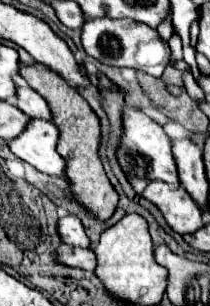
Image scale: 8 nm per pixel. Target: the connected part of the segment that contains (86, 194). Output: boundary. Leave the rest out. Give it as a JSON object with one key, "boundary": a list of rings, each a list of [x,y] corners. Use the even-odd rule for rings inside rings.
{"boundary":[[[42,64],[24,66],[20,70],[20,74],[26,78],[26,82],[32,86],[32,90],[42,94],[42,98],[48,102],[48,106],[52,110],[52,122],[60,130],[60,142],[58,142],[56,150],[66,160],[64,178],[70,182],[74,200],[80,202],[92,216],[106,222],[116,210],[118,194],[112,188],[112,184],[108,182],[102,162],[98,158],[98,138],[100,138],[98,116],[92,112],[88,102],[72,86],[66,84],[66,80],[60,74],[48,70],[46,66],[42,66]]]}

